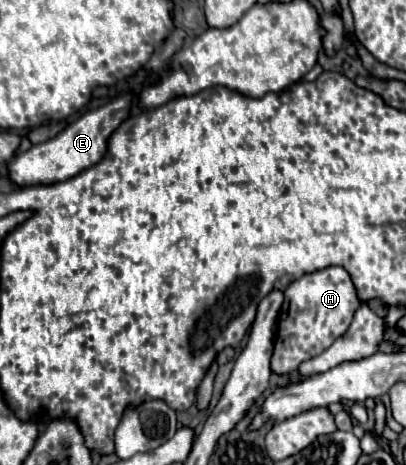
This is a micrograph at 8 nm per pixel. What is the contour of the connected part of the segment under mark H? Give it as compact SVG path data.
M329 266L311 274L303 274L285 290L285 304L279 314L275 348L271 356L271 370L279 376L293 374L307 358L319 356L327 346L347 332L355 310L363 302L357 296L355 284L343 266Z

